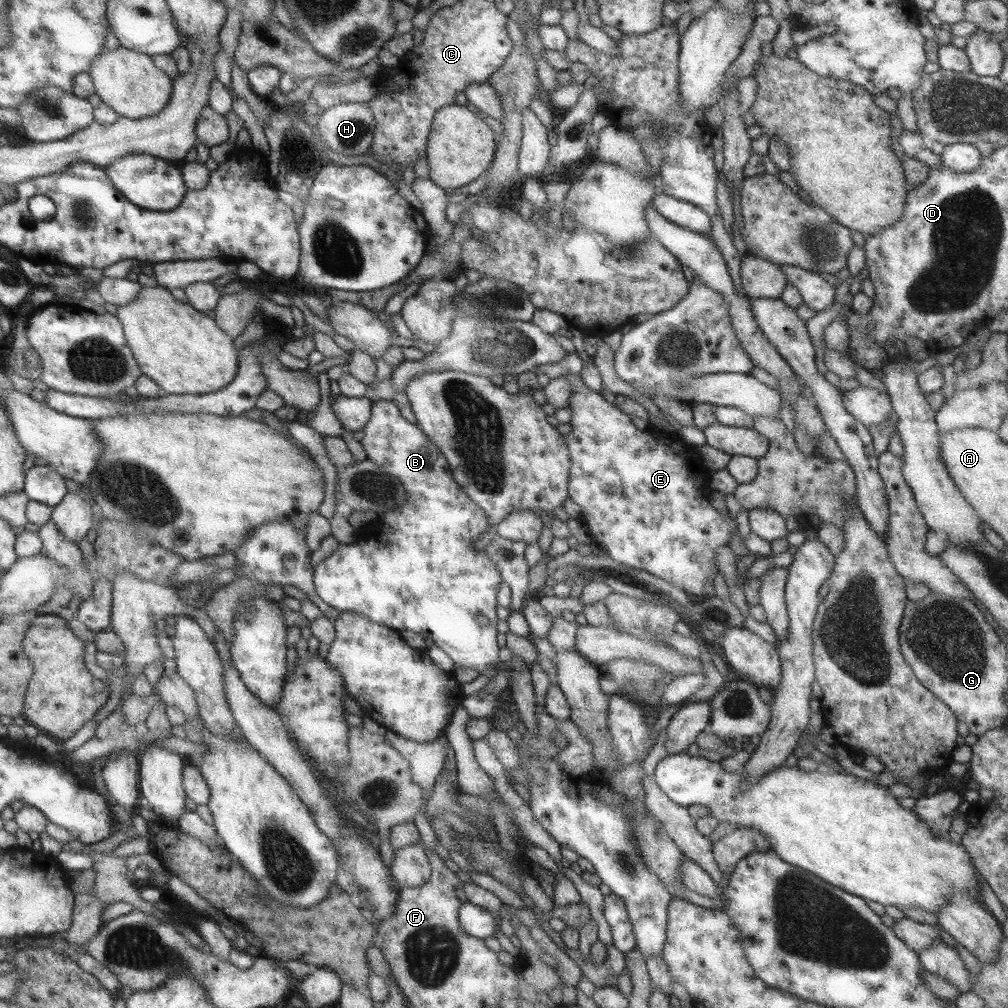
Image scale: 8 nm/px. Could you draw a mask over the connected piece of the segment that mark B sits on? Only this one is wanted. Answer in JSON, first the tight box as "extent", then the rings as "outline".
{"extent":[312,401,502,674],"outline":[[[394,401],[372,403],[370,417],[362,431],[363,437],[358,441],[365,451],[365,457],[382,472],[397,479],[407,496],[394,510],[377,514],[378,519],[373,523],[377,534],[371,552],[367,552],[366,547],[363,547],[363,554],[359,550],[347,554],[337,550],[339,560],[329,560],[327,556],[316,564],[312,581],[317,596],[339,612],[363,614],[371,622],[398,632],[411,630],[423,638],[429,638],[451,658],[454,668],[471,668],[479,674],[488,673],[499,661],[495,638],[498,620],[496,594],[502,578],[489,557],[472,545],[475,538],[477,540],[488,531],[488,516],[455,482],[443,453],[416,424],[401,417]]]}

